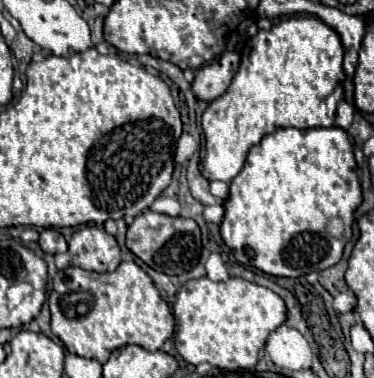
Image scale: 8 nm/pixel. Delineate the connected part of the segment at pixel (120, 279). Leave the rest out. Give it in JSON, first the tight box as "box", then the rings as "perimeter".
{"box":[50,262,174,362],"perimeter":[[[120,262],[114,272],[88,272],[68,266],[54,276],[50,292],[52,332],[68,352],[106,362],[110,352],[126,344],[138,344],[150,352],[160,350],[174,334],[174,316],[152,278],[136,262]]]}

